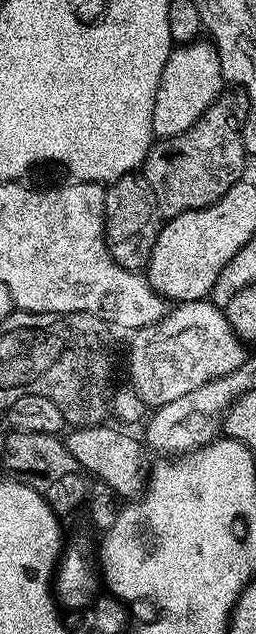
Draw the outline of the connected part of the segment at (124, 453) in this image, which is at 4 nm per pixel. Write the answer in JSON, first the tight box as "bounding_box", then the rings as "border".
{"bounding_box":[65,423,149,499],"border":[[[111,423],[81,425],[72,428],[70,432],[65,437],[67,449],[85,474],[90,475],[95,481],[99,480],[96,482],[107,486],[120,498],[123,496],[123,499],[133,499],[144,492],[145,478],[149,473],[149,461],[143,458],[144,446],[141,441],[139,446],[138,439],[127,434],[130,432]]]}

